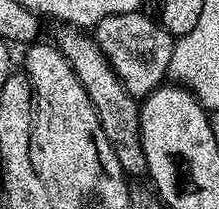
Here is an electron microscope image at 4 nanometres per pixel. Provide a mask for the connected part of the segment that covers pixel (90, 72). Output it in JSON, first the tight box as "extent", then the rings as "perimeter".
{"extent":[53,24,146,176],"perimeter":[[[68,24],[60,25],[58,29],[53,37],[54,45],[59,47],[65,60],[69,60],[73,72],[77,72],[77,80],[81,80],[89,100],[93,100],[97,108],[97,120],[101,120],[101,132],[105,132],[105,140],[109,140],[123,173],[128,176],[146,175],[145,148],[139,123],[140,103],[127,91],[125,84],[121,84],[117,72],[113,72],[109,60],[86,29]]]}

